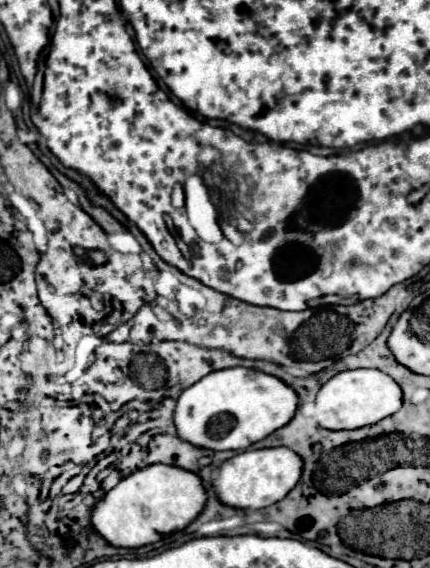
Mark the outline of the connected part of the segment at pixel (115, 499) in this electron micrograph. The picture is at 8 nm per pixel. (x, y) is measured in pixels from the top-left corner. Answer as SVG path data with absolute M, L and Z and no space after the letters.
M148 465L120 479L90 511L90 527L112 547L144 547L162 535L182 531L204 509L206 491L198 475L170 465Z

